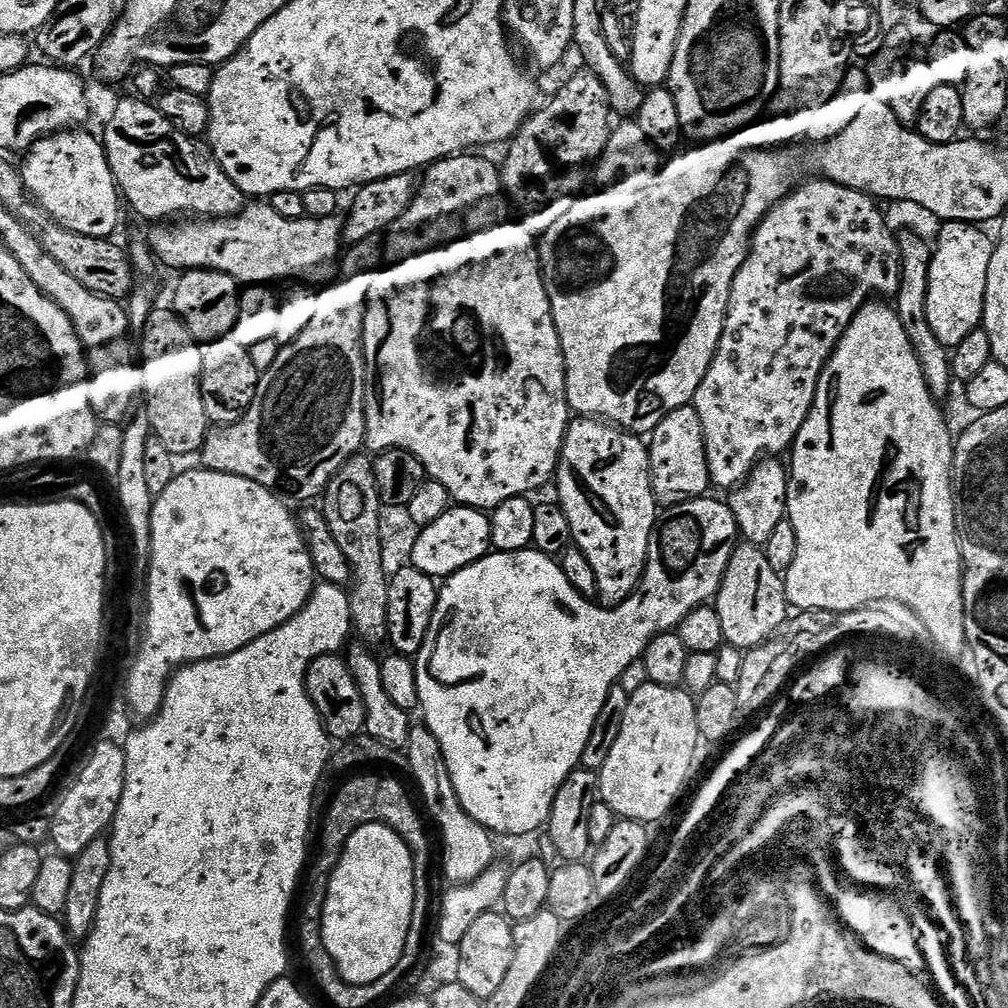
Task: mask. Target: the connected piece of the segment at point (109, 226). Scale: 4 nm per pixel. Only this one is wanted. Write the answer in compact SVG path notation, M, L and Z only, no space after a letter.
M65 130L55 132L52 136L44 136L28 149L23 157L24 166L19 169L20 177L24 180L24 189L29 196L36 201L38 207L50 214L66 230L74 230L78 234L87 236L113 235L112 231L120 224L120 208L122 209L122 197L116 186L116 179L108 165L108 159L104 153L104 145L84 130Z

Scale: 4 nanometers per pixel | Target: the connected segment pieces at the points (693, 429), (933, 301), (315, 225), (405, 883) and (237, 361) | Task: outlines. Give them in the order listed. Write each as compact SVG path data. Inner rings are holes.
M679 408L666 414L666 418L658 422L658 426L650 434L648 457L652 471L652 492L656 496L657 505L664 508L673 508L688 500L699 500L712 484L706 462L702 418L698 418L696 408Z
M950 220L939 225L940 237L934 240L932 250L932 261L930 262L930 282L926 290L926 319L930 321L930 330L934 330L934 335L938 337L938 342L942 342L942 346L946 346L950 350L956 349L967 335L976 329L979 329L984 322L984 303L986 302L986 278L990 274L990 258L994 247L993 237L988 237L984 233L983 227L974 224L964 224L961 220Z
M248 202L237 216L227 216L221 220L207 218L188 218L185 224L180 222L164 222L152 232L150 247L155 259L168 268L179 270L195 270L207 268L210 272L221 272L234 278L241 286L268 286L271 280L296 280L292 282L324 282L333 275L332 267L337 267L342 256L342 241L344 239L344 220L339 215L330 218L313 220L287 220L272 209L268 202Z
M367 824L358 830L354 830L354 834L350 834L350 838L340 855L340 860L331 876L327 877L326 884L328 884L328 893L324 896L324 909L321 910L320 916L318 915L318 931L322 934L322 942L330 954L330 958L336 963L336 969L339 970L341 978L346 982L351 984L378 982L383 976L390 974L394 970L394 966L400 964L406 946L406 938L410 930L410 922L414 914L414 902L416 901L416 862L412 859L412 852L393 828L388 828L384 824Z
M232 335L222 336L219 340L207 341L202 347L202 406L206 406L208 423L212 426L223 426L238 422L250 410L256 397L258 382L262 373L250 359L246 346L238 346Z

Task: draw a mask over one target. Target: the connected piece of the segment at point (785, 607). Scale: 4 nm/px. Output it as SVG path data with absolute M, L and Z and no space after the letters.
M747 542L737 547L716 595L714 607L718 622L722 622L725 645L741 650L762 647L777 635L780 627L783 629L789 623L790 605L783 575L771 568L763 547Z

